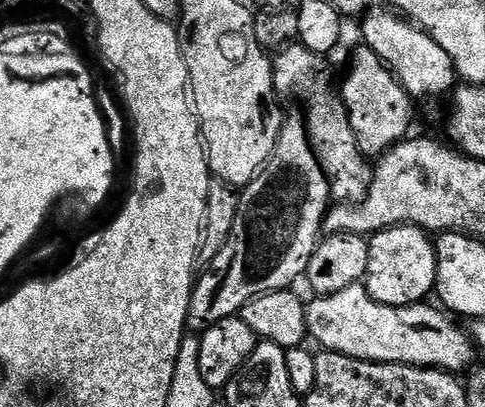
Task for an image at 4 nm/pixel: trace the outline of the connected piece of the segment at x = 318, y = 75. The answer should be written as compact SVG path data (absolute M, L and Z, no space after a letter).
M298 44L282 47L274 55L275 92L280 99L303 98L311 90L311 99L307 102L307 135L311 138L311 147L319 157L321 168L331 181L331 193L340 203L354 204L362 202L371 187L372 163L361 152L357 136L349 124L347 105L338 93L331 91L331 80L327 76L327 66L320 55Z

